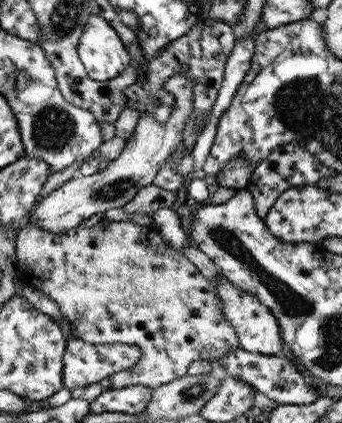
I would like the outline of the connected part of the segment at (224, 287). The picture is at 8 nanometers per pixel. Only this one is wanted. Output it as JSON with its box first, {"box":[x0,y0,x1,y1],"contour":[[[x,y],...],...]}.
{"box":[214,275,283,355],"contour":[[[223,275],[214,284],[226,320],[231,322],[244,350],[264,355],[281,355],[283,338],[278,319],[253,294],[248,294]]]}

